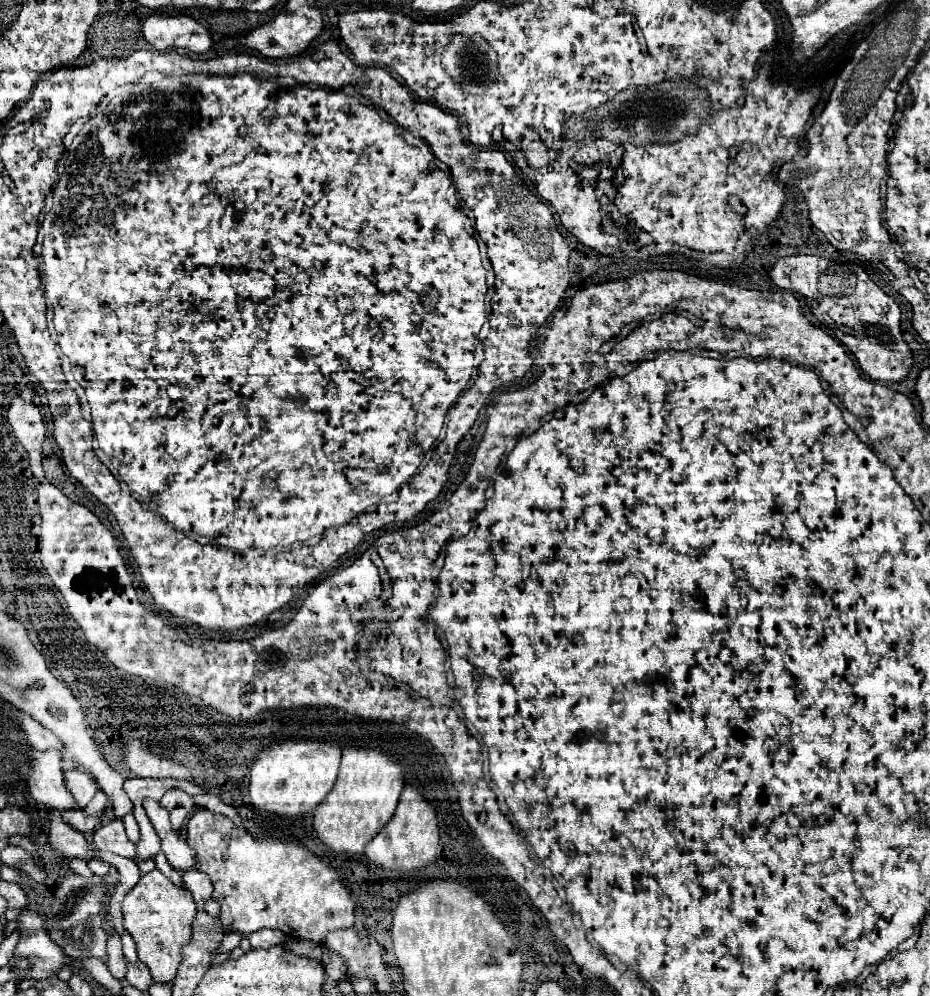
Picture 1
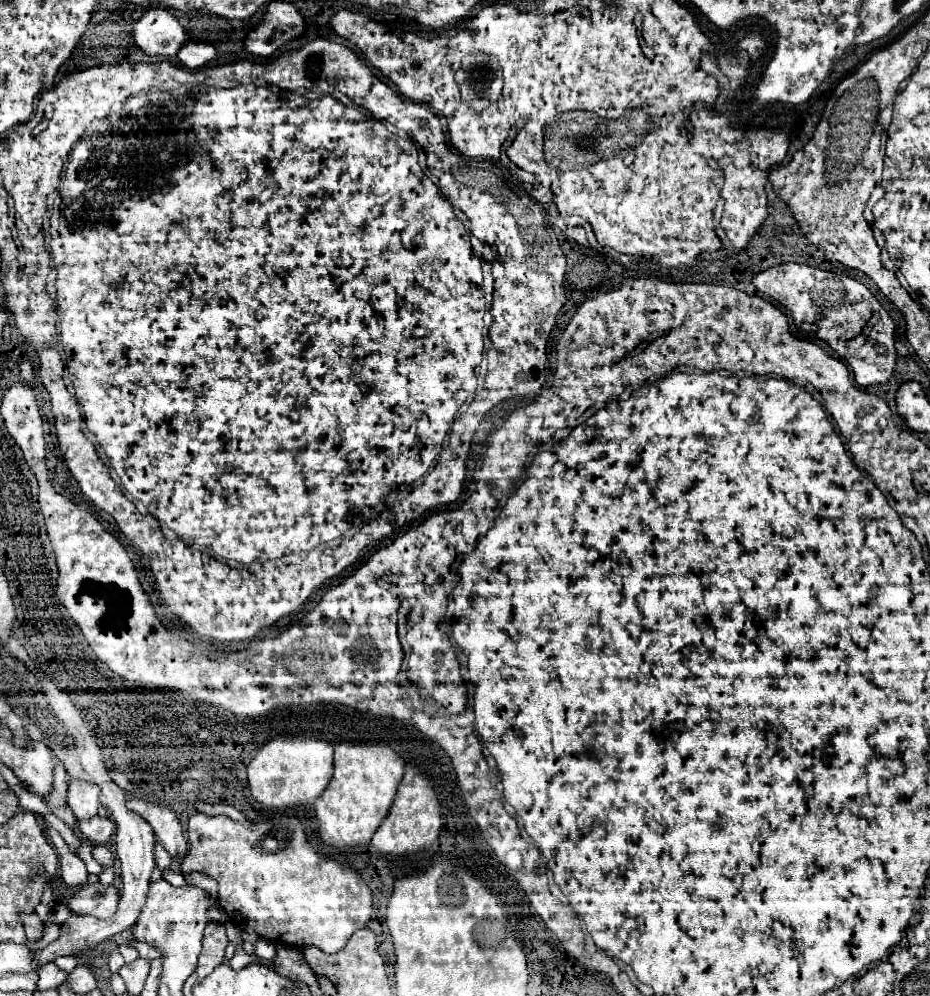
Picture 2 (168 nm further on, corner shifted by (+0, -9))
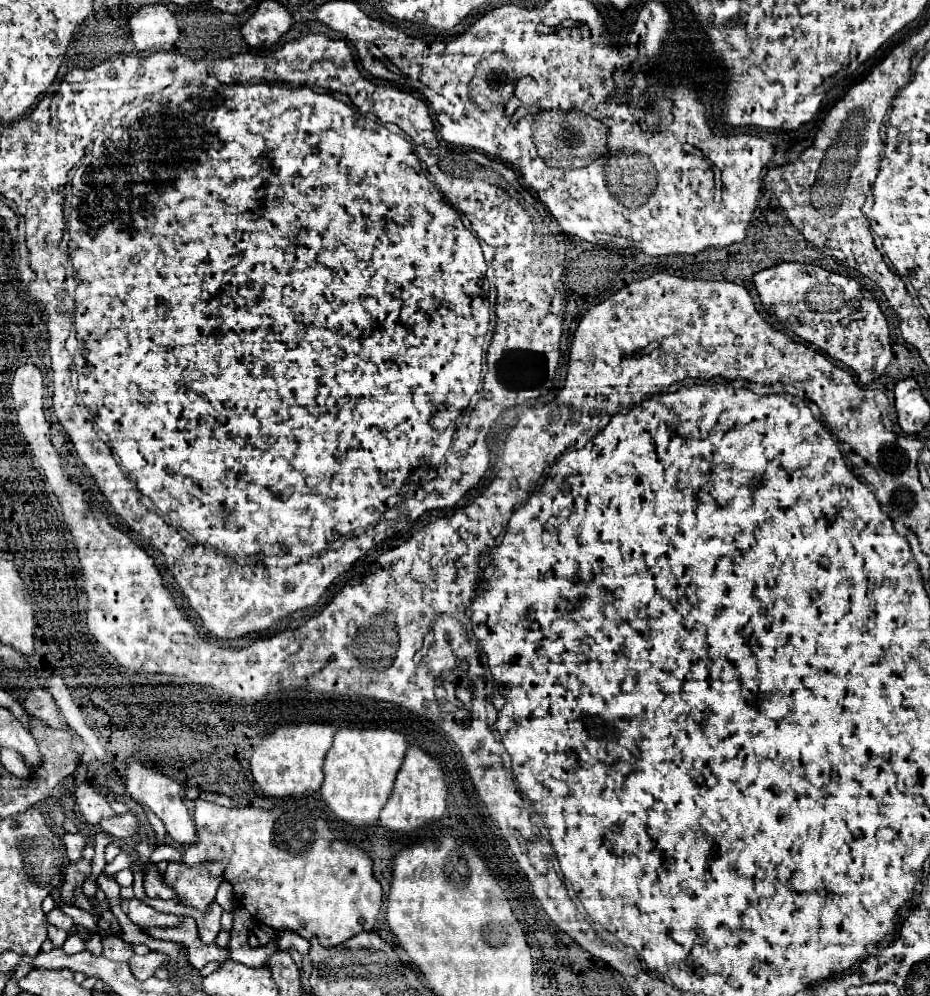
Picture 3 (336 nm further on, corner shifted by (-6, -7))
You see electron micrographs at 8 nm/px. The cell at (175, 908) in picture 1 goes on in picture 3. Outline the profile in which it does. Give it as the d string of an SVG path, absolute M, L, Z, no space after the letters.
M171 861L165 871L165 883L177 891L177 895L191 903L191 907L205 911L215 901L217 887L223 881L227 861L207 861L199 867L189 867Z

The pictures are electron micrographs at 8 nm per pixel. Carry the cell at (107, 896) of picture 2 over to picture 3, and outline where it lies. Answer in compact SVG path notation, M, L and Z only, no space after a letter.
M131 899L131 901L121 903L121 909L125 913L129 913L129 919L139 927L179 927L183 921L181 915L155 911L153 907L145 905L139 899Z

